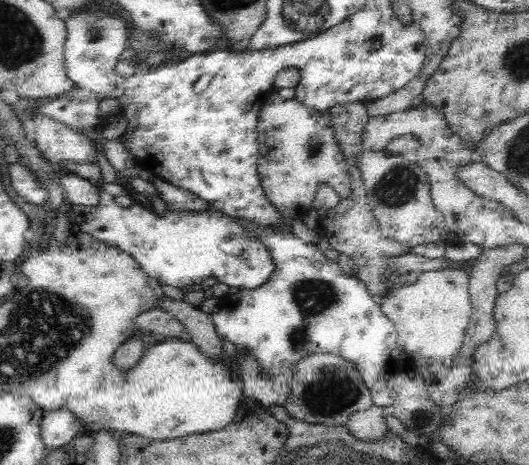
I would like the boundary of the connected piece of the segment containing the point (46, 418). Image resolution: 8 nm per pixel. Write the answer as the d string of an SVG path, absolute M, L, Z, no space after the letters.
M61 408L57 411L44 412L40 434L46 447L57 449L81 435L82 429L83 426L75 414L67 408Z

